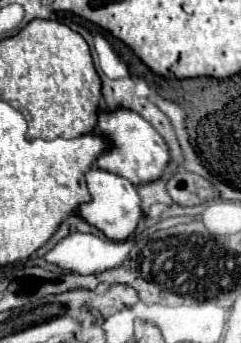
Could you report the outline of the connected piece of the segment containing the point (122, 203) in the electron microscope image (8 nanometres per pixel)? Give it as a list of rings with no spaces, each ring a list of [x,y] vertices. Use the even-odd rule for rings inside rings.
[[[92,167],[86,173],[86,183],[88,183],[88,191],[90,191],[92,201],[90,203],[82,203],[78,207],[80,217],[88,225],[100,229],[108,239],[114,239],[114,241],[126,239],[136,229],[136,225],[138,225],[138,221],[142,217],[140,197],[138,197],[136,187],[128,179],[124,179],[120,175],[114,175],[110,171],[98,169],[98,167]]]

